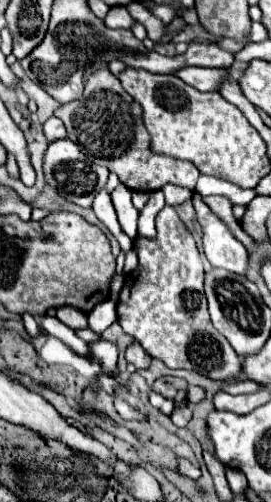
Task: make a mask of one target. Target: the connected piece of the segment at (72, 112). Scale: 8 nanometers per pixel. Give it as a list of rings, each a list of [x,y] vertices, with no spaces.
[[[98,69],[94,71],[84,87],[84,95],[72,103],[60,105],[54,111],[56,117],[62,119],[62,123],[66,125],[68,131],[68,139],[72,139],[76,145],[80,145],[82,153],[96,161],[96,165],[104,165],[106,169],[112,167],[112,173],[118,175],[118,179],[132,191],[158,191],[164,185],[172,183],[172,185],[187,187],[195,190],[198,175],[200,171],[196,169],[194,163],[190,161],[182,161],[166,155],[158,155],[150,148],[150,133],[146,131],[144,123],[142,123],[142,107],[122,89],[120,81],[110,73],[110,69]]]

